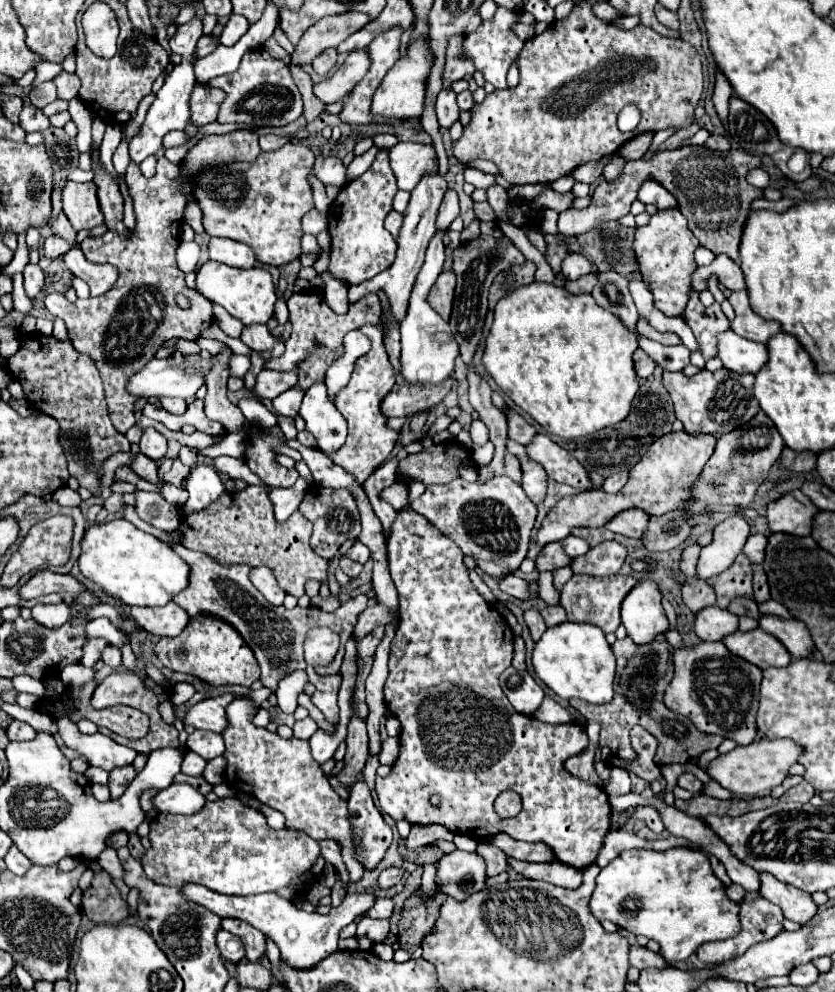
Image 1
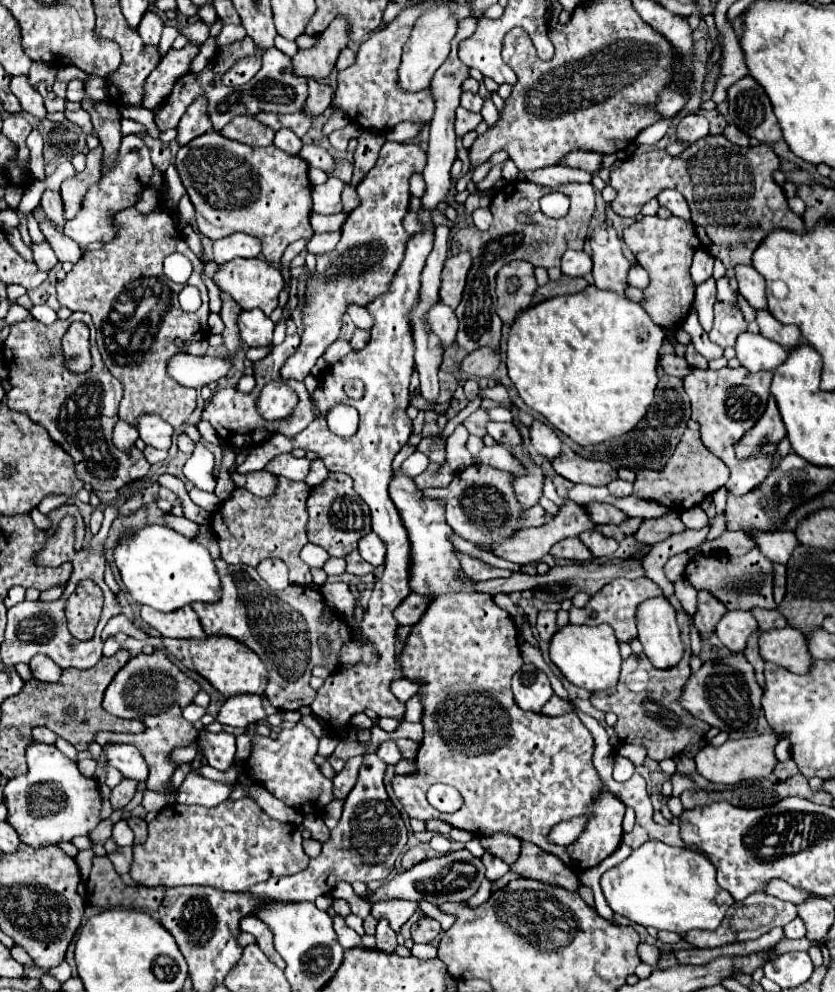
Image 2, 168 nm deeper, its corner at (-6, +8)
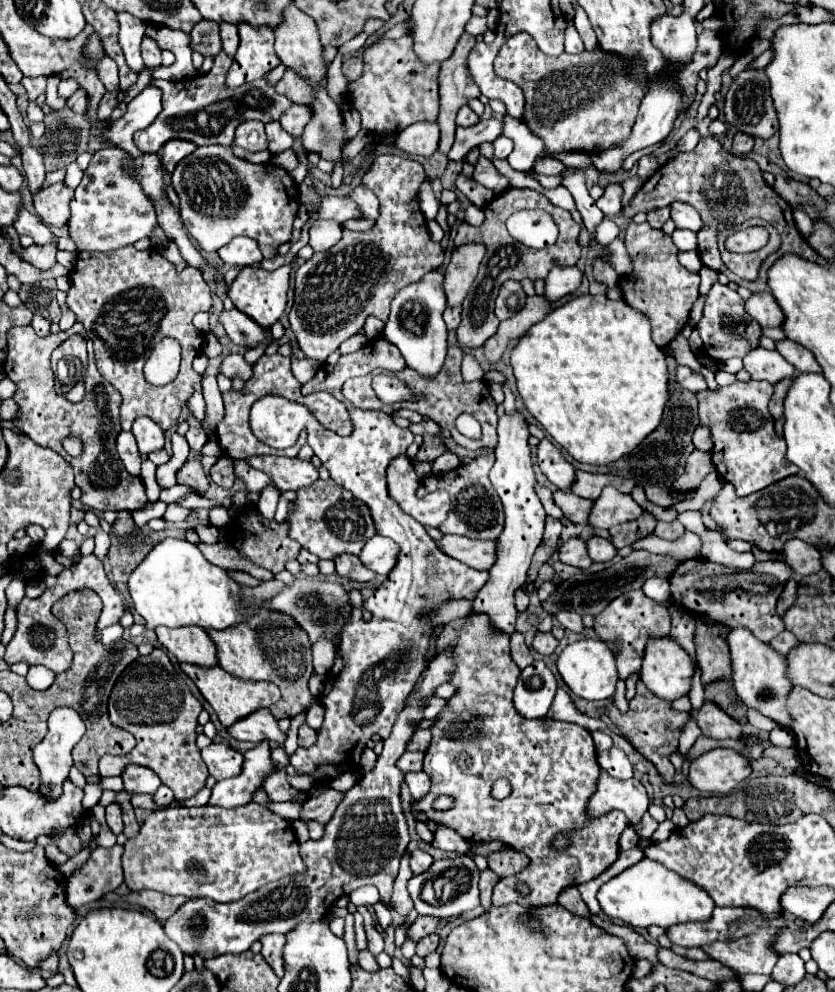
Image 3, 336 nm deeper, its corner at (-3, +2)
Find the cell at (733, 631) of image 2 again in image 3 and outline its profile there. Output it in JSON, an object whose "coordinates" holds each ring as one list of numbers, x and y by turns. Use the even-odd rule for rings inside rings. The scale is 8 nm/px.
{"coordinates":[[745,627,731,629,727,635,727,645,731,651,731,669,733,669,735,691,741,697,741,701,747,703,747,707,757,709,763,715,777,721,779,725,787,727,791,717,785,709,785,697,793,685,785,677,785,667,787,667,785,657,779,655,771,645,753,637,753,633,749,633,749,629,745,629],[765,691,767,691,767,695,765,695]]}

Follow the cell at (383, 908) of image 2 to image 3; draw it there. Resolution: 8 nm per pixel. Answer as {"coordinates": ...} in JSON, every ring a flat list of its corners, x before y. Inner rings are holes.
{"coordinates":[[409,853,403,855,401,859,401,867,399,867,399,875,395,879,395,887,393,887,393,895,391,895,391,905,389,909,401,917,409,915,409,911,413,909,413,901,407,893,407,881,409,877,413,877,411,869,409,869]]}

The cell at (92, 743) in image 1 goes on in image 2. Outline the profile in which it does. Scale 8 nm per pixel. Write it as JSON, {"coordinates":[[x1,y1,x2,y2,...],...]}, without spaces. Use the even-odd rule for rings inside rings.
{"coordinates":[[108,745,106,755,112,767,116,767,126,779,134,781,146,781,148,779,148,765,140,751,132,745]]}

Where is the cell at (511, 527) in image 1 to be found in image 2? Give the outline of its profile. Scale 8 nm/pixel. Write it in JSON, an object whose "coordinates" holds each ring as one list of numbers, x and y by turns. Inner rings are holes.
{"coordinates":[[474,463,462,471,458,471,448,487,428,487,424,495,446,501,446,521,460,537,472,543,494,543,496,539,506,539,512,531,520,527,542,527,544,525,544,509,540,505,526,511,522,517,520,503,516,503,516,495,512,491,512,483,506,471,500,471,492,465]]}

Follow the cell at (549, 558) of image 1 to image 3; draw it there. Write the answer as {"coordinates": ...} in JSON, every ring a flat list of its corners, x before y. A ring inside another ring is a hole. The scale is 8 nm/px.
{"coordinates":[[575,537,575,539,569,539,565,541,561,547,559,547,559,561,565,563,565,565,571,565,571,567,579,567,579,569,587,569,593,561,589,559,587,555,587,549,585,549,585,541]]}

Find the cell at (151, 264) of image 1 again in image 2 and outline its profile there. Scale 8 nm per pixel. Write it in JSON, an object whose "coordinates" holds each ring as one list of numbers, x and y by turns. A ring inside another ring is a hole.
{"coordinates":[[174,165,166,169,164,181,168,187,168,201,162,201,146,217,136,209,124,211,124,215,120,215,120,223,126,227,120,231,120,239,116,239,116,243,106,243,102,249,86,251,74,269,56,283,56,291,60,305,72,311,86,311,94,319,96,343,102,353,102,361,108,371,124,385,118,417,130,425,136,425,136,419,142,413,152,413,160,415,174,429,178,429,196,407,196,389,184,387,168,377,168,361,176,353,186,351,182,347,174,347,176,337,182,341,200,341,208,337,206,319,210,309,208,289,202,281,204,263,190,251,182,239,182,233,174,227,174,213,170,205,176,205,186,193],[174,251,186,255,194,265,188,283,198,287,202,293,202,307,196,313,182,311,178,303,182,285,172,283,162,273,164,257]]}

